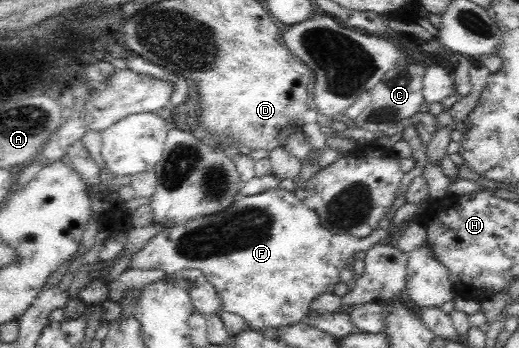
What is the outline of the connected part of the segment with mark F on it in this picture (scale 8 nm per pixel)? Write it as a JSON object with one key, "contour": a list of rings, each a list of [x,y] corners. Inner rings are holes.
{"contour":[[[278,188],[266,190],[266,192],[261,192],[260,194],[254,194],[254,196],[236,197],[234,203],[221,212],[195,217],[193,220],[186,221],[185,224],[175,225],[170,229],[166,229],[164,232],[160,232],[160,234],[154,236],[138,253],[131,256],[129,268],[151,271],[159,269],[164,271],[167,277],[182,270],[196,269],[202,272],[207,282],[210,282],[216,290],[218,299],[220,299],[221,311],[224,310],[224,312],[227,311],[230,312],[230,314],[238,314],[238,316],[241,316],[244,319],[246,328],[256,330],[272,329],[288,324],[296,324],[304,319],[306,312],[308,312],[310,305],[317,296],[333,292],[334,286],[339,283],[339,274],[342,269],[346,267],[346,263],[350,260],[350,257],[359,251],[366,252],[372,248],[374,244],[381,243],[386,233],[386,230],[382,230],[378,227],[376,231],[372,232],[372,234],[364,238],[364,240],[359,240],[354,236],[336,236],[320,225],[318,216],[306,208],[300,200],[297,200],[294,193]]]}

